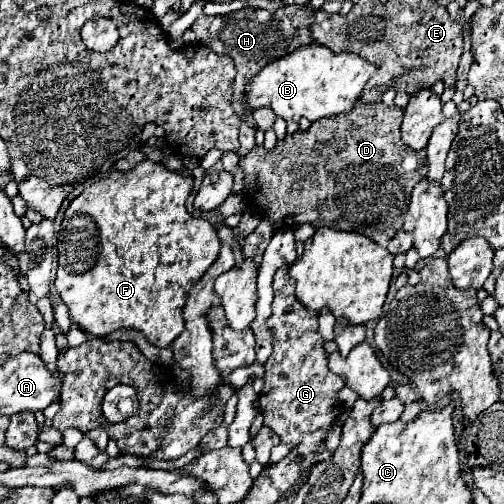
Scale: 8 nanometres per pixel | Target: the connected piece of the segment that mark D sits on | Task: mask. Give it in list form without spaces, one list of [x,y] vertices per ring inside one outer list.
[[[381,99],[373,101],[373,103],[365,103],[365,101],[357,101],[355,107],[345,113],[345,115],[337,115],[337,117],[327,117],[327,119],[319,119],[315,123],[311,123],[311,127],[307,131],[295,131],[293,135],[287,135],[283,141],[277,141],[277,147],[267,151],[263,145],[255,145],[255,149],[249,155],[243,155],[239,159],[239,169],[243,171],[243,199],[245,203],[251,207],[251,211],[255,211],[261,219],[267,219],[273,223],[273,229],[291,229],[295,231],[299,225],[309,223],[311,227],[331,227],[331,229],[341,229],[341,231],[355,231],[361,233],[373,241],[377,241],[379,245],[387,247],[389,239],[401,229],[403,225],[403,217],[411,199],[411,191],[415,187],[417,181],[421,181],[427,175],[427,151],[415,151],[415,149],[407,149],[407,145],[403,145],[401,141],[401,119],[403,119],[403,109],[399,109],[397,105],[385,105]]]

